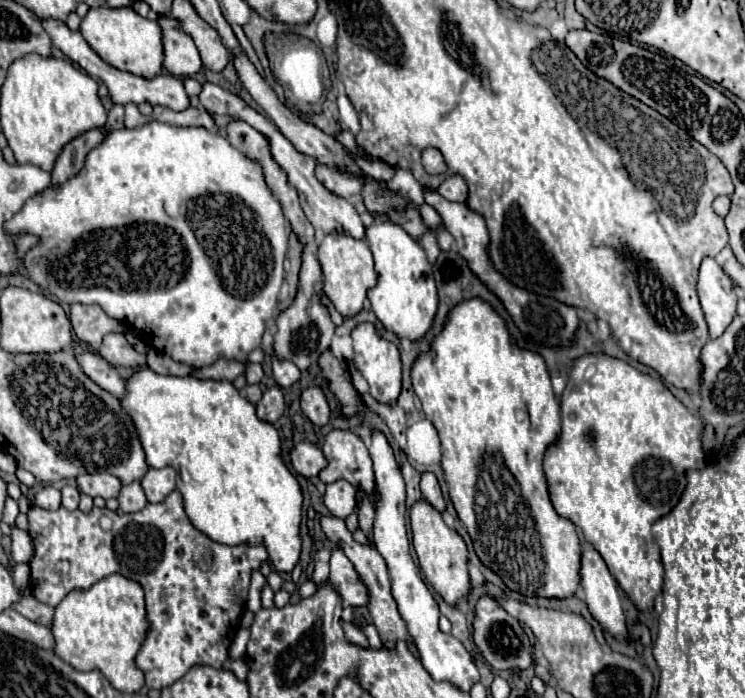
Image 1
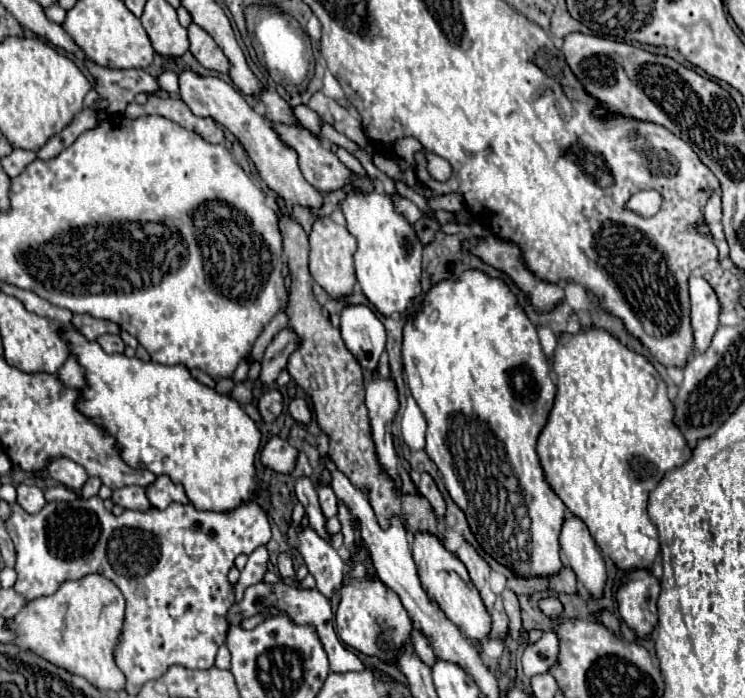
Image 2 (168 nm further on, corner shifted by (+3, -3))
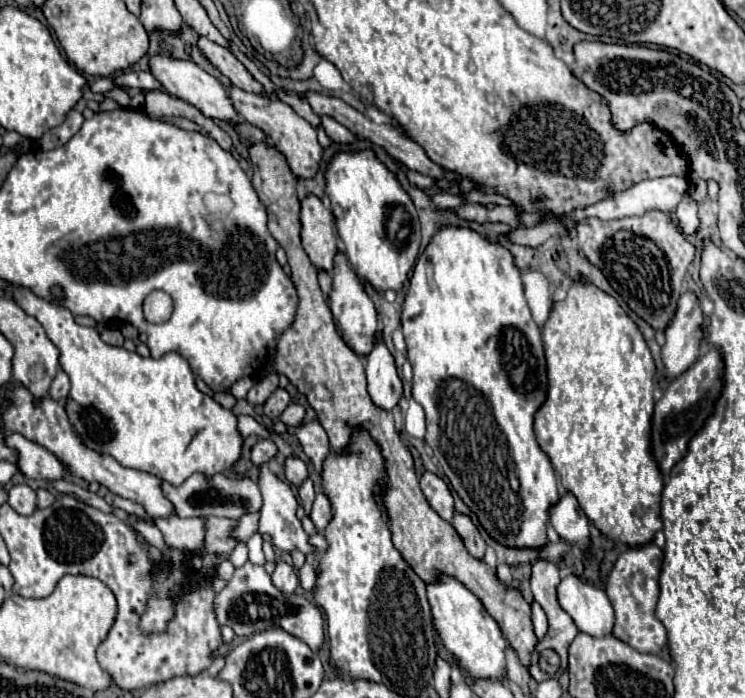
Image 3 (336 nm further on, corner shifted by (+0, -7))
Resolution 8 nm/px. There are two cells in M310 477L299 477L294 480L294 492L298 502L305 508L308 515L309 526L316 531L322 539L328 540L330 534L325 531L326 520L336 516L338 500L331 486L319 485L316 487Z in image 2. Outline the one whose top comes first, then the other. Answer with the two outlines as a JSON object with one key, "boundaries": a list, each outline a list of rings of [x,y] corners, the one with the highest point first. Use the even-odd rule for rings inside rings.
{"boundaries":[[[[299,477],[294,480],[294,492],[297,495],[298,502],[305,508],[308,515],[309,526],[316,531],[322,539],[328,540],[330,534],[325,531],[326,517],[324,517],[319,499],[316,492],[316,486],[310,477]]],[[[319,485],[316,487],[316,492],[321,511],[324,517],[326,517],[326,520],[329,520],[330,517],[336,516],[338,511],[338,500],[337,496],[335,496],[335,492],[331,489],[331,486]]]]}

